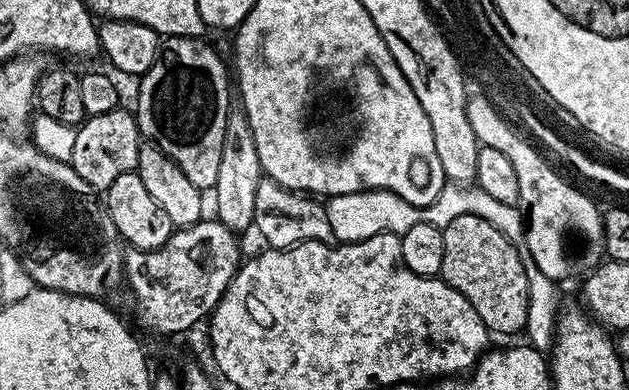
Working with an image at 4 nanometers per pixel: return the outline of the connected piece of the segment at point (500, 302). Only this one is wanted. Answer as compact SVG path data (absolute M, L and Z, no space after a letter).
M479 216L456 217L443 229L445 257L441 257L441 278L449 284L481 317L488 332L499 335L515 335L527 326L529 313L529 281L525 277L525 265L517 257L517 249L509 245L501 229L493 229L489 221Z

